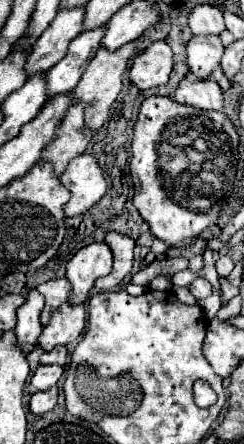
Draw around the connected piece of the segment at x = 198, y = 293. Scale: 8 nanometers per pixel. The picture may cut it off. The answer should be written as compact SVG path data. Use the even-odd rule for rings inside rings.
M196 278L192 284L188 284L188 290L190 290L190 294L192 294L196 300L204 300L204 298L208 298L208 296L212 294L212 286L210 286L210 282L204 280L204 278Z

